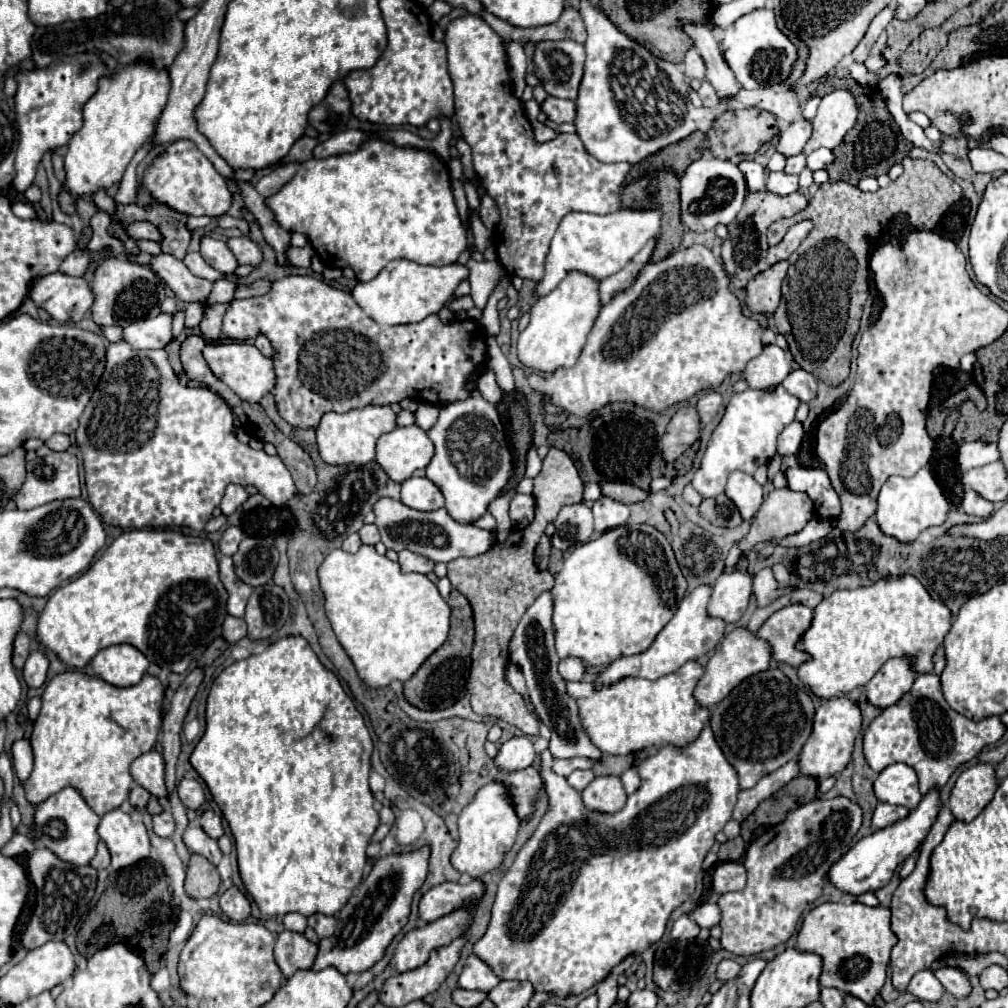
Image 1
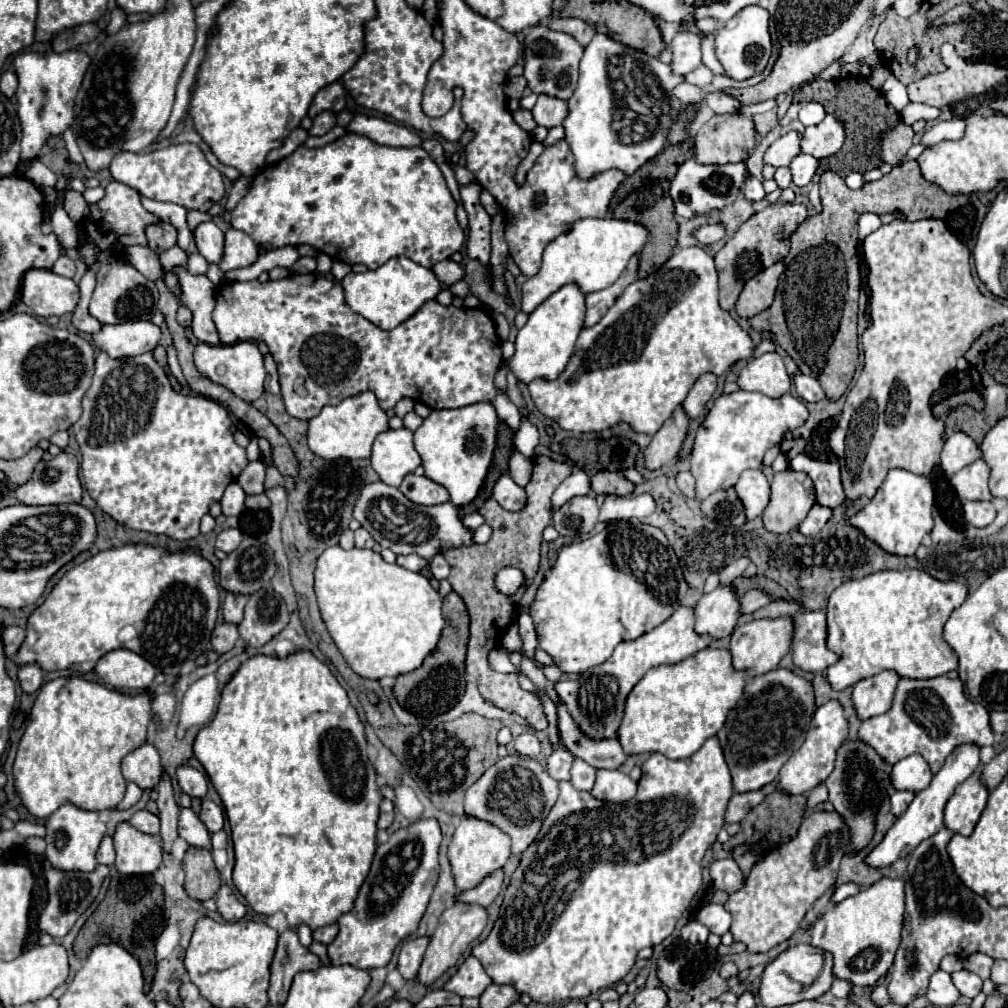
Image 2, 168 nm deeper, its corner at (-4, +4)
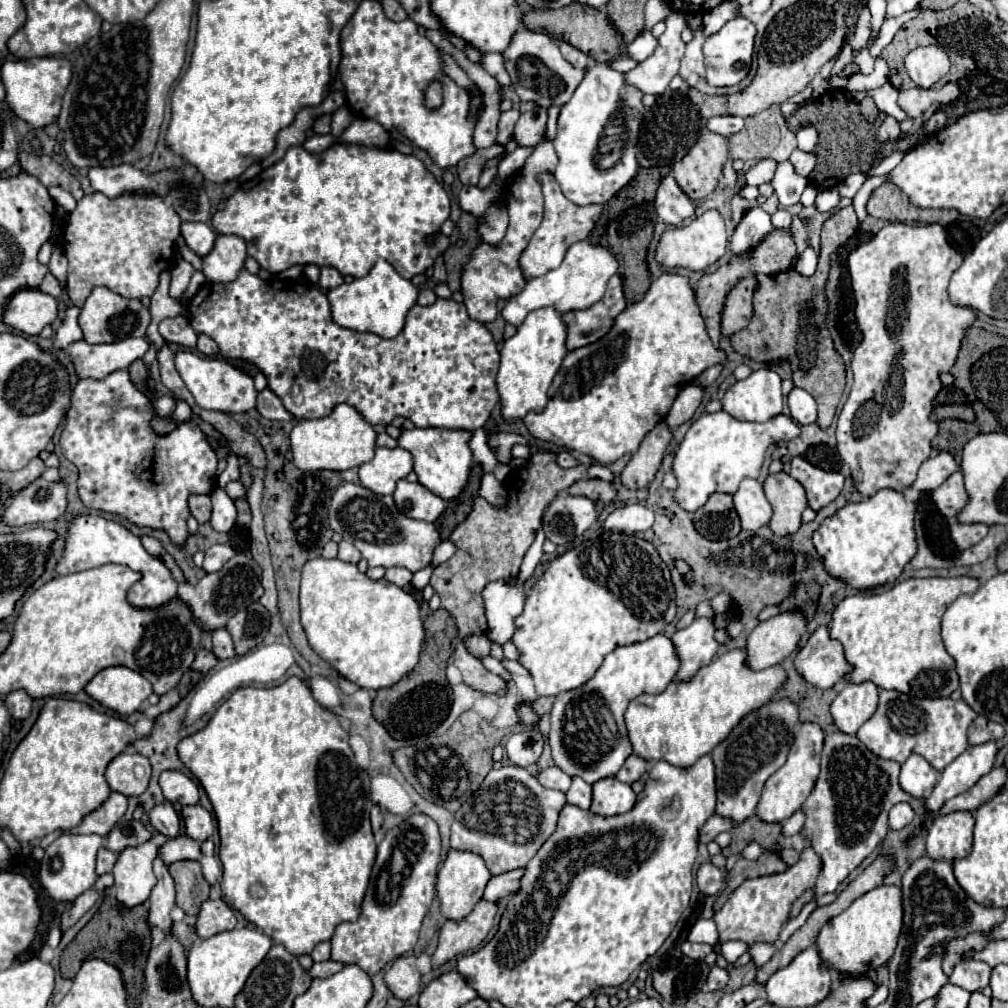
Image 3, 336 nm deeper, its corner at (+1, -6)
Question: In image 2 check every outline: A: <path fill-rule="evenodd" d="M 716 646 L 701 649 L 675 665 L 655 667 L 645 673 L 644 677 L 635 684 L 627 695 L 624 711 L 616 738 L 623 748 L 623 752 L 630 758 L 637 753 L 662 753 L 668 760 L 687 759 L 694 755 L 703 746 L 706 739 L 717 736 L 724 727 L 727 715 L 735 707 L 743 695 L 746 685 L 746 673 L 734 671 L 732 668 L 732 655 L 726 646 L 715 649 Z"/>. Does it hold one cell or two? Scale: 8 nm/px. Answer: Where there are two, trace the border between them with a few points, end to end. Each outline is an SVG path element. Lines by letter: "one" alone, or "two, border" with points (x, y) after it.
A: one

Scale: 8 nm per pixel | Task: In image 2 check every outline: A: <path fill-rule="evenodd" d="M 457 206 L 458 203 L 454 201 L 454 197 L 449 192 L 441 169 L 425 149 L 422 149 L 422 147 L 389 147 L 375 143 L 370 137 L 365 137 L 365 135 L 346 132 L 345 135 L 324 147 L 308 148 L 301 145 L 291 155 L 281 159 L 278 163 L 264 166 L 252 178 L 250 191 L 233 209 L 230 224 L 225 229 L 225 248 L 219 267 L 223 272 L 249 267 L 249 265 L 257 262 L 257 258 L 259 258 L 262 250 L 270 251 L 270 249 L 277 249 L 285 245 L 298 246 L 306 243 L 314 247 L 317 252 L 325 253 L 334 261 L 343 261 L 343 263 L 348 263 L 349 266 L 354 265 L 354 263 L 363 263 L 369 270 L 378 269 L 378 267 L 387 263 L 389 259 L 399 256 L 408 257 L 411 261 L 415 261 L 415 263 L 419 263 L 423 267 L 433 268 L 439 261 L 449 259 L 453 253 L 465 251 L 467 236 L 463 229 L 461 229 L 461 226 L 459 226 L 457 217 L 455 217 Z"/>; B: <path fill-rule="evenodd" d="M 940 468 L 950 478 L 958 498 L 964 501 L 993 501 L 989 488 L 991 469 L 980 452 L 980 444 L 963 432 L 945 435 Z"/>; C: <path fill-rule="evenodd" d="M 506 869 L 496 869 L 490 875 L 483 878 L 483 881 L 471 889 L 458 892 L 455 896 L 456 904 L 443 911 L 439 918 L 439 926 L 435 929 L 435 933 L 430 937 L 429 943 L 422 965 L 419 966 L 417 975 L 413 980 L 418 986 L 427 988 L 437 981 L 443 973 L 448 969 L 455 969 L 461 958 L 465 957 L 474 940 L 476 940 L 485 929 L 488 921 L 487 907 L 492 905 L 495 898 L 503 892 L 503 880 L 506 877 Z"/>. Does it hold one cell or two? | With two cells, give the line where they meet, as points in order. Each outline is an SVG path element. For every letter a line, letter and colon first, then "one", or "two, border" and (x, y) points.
A: two, border (228, 227), (234, 227), (246, 232), (262, 249)
B: two, border (982, 458), (967, 464), (950, 478)
C: two, border (456, 902), (477, 904), (486, 910)

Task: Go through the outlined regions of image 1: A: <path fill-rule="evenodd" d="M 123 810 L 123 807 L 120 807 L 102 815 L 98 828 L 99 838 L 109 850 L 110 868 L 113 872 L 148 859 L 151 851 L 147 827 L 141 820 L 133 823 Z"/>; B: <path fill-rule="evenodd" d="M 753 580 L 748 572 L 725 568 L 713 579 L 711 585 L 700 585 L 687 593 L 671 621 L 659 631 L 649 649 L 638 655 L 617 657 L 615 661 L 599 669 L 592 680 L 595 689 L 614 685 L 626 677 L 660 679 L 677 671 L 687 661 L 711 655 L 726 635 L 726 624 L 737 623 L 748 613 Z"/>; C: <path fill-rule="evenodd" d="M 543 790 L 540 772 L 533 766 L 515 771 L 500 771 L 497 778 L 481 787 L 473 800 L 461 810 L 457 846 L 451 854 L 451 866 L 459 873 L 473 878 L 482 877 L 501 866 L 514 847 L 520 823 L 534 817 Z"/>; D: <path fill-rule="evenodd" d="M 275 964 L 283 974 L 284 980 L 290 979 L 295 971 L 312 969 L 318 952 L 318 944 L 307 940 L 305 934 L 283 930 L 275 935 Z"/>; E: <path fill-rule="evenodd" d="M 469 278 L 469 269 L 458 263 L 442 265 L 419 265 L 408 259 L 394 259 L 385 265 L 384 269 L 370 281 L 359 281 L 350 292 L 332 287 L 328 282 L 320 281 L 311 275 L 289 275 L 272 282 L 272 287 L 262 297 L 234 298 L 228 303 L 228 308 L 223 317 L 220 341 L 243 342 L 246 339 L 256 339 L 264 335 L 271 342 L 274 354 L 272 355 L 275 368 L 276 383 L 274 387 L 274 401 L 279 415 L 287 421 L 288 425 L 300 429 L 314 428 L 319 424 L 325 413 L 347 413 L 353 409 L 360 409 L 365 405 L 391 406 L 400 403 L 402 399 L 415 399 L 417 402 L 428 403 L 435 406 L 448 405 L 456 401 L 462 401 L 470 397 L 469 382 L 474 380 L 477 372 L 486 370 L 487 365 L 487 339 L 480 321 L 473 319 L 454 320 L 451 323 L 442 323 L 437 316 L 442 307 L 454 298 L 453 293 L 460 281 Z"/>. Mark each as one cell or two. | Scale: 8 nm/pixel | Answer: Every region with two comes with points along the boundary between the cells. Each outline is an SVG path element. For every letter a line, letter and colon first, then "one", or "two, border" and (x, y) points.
A: one
B: two, border (711, 585), (711, 592), (707, 598), (706, 614), (714, 619), (720, 619), (725, 624)
C: two, border (493, 781), (499, 783), (506, 792), (514, 813), (520, 822)
D: one
E: two, border (350, 292), (354, 302), (379, 323), (391, 325), (416, 322), (428, 314), (436, 314)

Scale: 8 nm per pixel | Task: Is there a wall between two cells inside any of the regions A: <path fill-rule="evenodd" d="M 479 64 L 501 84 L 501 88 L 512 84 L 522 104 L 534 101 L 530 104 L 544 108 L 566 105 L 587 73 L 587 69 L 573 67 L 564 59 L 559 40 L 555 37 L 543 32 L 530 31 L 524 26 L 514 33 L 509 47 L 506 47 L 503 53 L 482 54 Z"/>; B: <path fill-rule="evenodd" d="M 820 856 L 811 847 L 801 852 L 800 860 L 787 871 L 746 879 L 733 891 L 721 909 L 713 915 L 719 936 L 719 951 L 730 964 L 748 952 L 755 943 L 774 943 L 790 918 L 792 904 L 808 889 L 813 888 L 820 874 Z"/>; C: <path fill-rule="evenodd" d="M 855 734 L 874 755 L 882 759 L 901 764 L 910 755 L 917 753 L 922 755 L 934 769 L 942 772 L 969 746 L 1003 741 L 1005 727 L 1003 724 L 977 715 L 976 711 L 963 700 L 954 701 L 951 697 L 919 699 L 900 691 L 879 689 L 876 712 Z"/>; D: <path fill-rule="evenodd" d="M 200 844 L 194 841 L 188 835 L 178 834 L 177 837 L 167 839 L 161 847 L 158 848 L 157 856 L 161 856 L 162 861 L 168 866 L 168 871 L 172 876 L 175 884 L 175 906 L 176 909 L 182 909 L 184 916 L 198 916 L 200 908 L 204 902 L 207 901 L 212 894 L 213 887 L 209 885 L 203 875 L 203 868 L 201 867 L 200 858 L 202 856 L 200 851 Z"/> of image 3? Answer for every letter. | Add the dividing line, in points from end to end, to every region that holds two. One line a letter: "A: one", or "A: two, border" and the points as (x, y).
A: two, border (502, 53), (504, 68), (511, 83)
B: two, border (719, 945), (726, 940), (739, 939), (749, 946)
C: two, border (977, 715), (968, 726), (966, 739), (969, 745)
D: two, border (199, 862), (197, 860), (185, 859), (172, 862), (168, 866)

